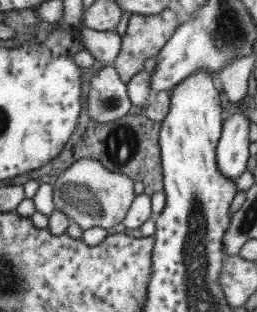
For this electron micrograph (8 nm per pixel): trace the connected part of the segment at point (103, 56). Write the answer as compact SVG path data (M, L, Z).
M81 28L82 45L101 64L112 65L116 56L120 53L122 37L117 31L109 30L99 32L90 28Z

